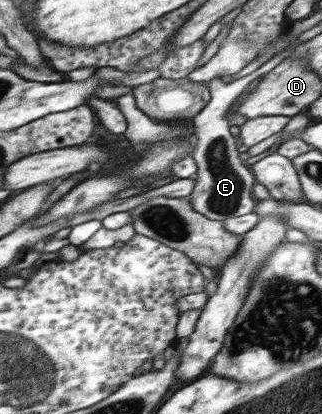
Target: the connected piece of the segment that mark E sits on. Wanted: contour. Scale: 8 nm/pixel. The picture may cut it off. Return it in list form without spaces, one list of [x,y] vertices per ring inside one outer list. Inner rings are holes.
[[[293,46],[277,52],[251,74],[232,82],[225,83],[219,77],[207,81],[209,100],[195,117],[191,118],[196,140],[194,140],[194,149],[192,149],[190,155],[196,161],[197,170],[194,174],[196,183],[193,185],[193,191],[190,193],[189,202],[198,213],[205,215],[206,218],[210,218],[212,221],[224,222],[224,219],[241,217],[251,213],[254,207],[252,186],[256,184],[255,178],[248,166],[242,164],[242,161],[238,158],[239,153],[236,150],[234,138],[230,134],[228,120],[224,118],[224,113],[226,113],[230,103],[242,93],[252,79],[273,69],[290,55],[292,48]]]

